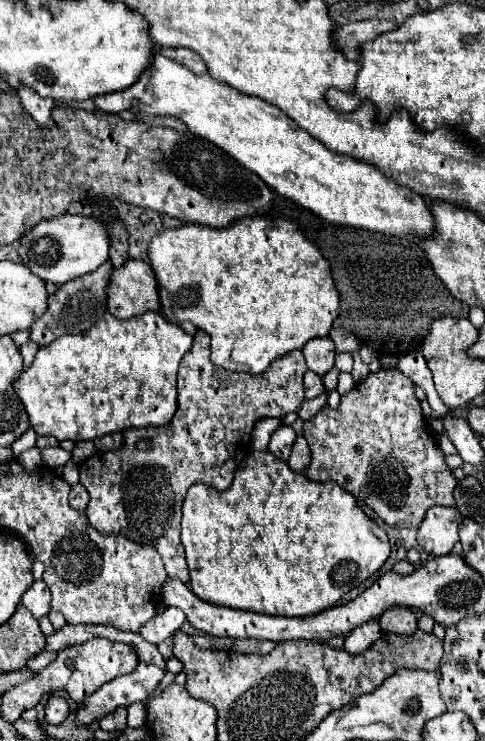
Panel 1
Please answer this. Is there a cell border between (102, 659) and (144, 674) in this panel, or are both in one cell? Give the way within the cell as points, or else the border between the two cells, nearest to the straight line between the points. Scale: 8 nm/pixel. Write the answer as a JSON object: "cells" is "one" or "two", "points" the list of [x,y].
{"cells":"two","points":[[76,706],[81,704],[88,697],[88,694],[94,693],[105,683],[134,671],[140,662]]}

